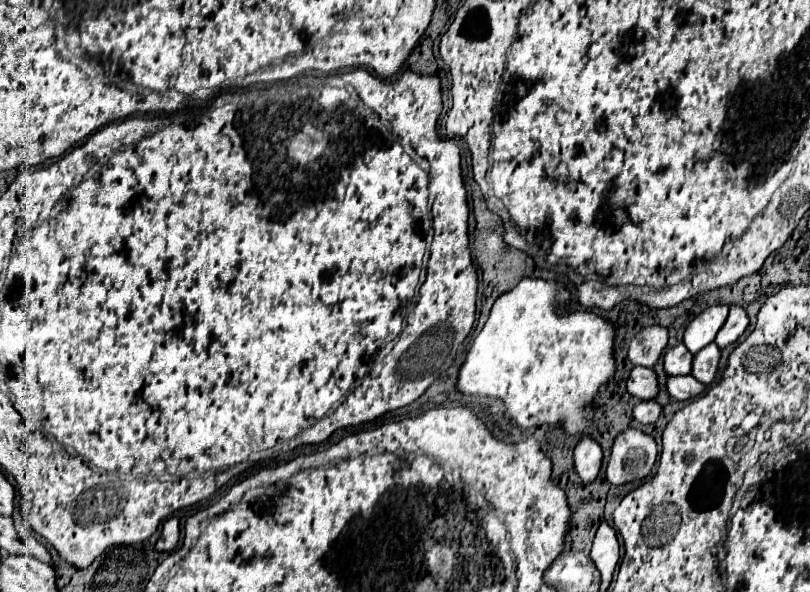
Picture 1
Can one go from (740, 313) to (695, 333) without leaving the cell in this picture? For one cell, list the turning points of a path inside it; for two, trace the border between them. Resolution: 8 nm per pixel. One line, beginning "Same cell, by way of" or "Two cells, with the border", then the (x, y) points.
Two cells, with the border (714, 342), (716, 336), (718, 335), (718, 332), (720, 331), (720, 328), (722, 328), (724, 322), (726, 322), (727, 320), (729, 314), (729, 307)

